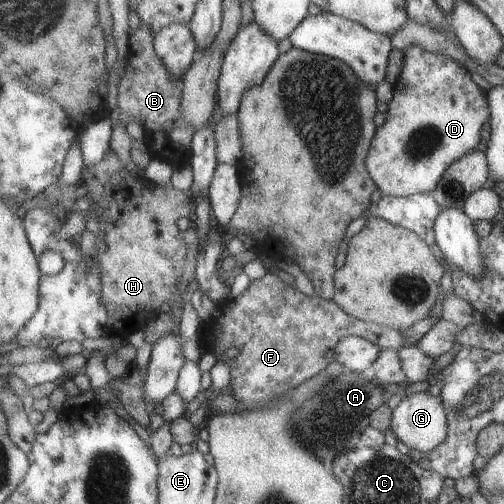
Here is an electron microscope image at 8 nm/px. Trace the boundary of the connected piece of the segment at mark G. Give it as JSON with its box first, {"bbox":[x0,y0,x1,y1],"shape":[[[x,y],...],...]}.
{"bbox":[392,392,448,452],"shape":[[[429,392],[405,393],[392,415],[392,431],[397,439],[409,449],[420,452],[432,452],[448,436],[448,417],[442,396],[433,396]]]}

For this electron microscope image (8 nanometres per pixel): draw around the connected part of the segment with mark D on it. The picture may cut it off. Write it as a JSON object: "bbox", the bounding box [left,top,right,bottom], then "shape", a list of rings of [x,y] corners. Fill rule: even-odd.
{"bbox":[367,46,491,197],"shape":[[[407,46],[401,77],[393,88],[394,97],[388,104],[388,116],[371,146],[367,167],[379,190],[387,195],[409,197],[418,193],[432,193],[443,179],[447,168],[467,152],[477,150],[485,122],[491,120],[488,92],[479,88],[471,71],[455,58],[431,52],[423,46]]]}

